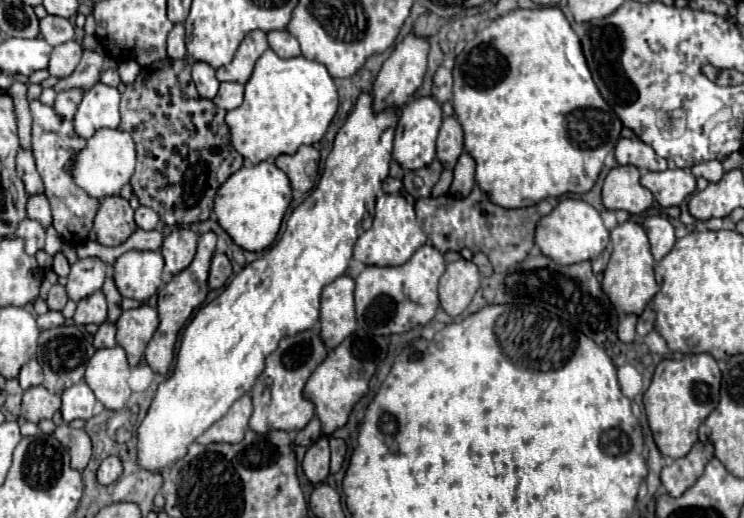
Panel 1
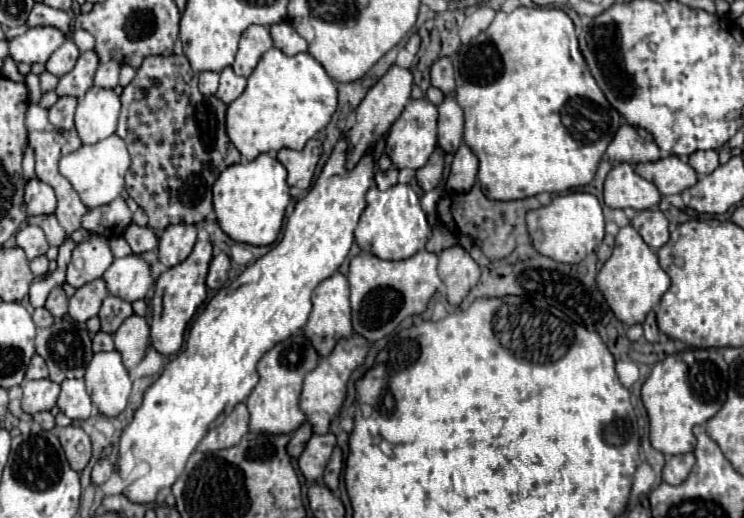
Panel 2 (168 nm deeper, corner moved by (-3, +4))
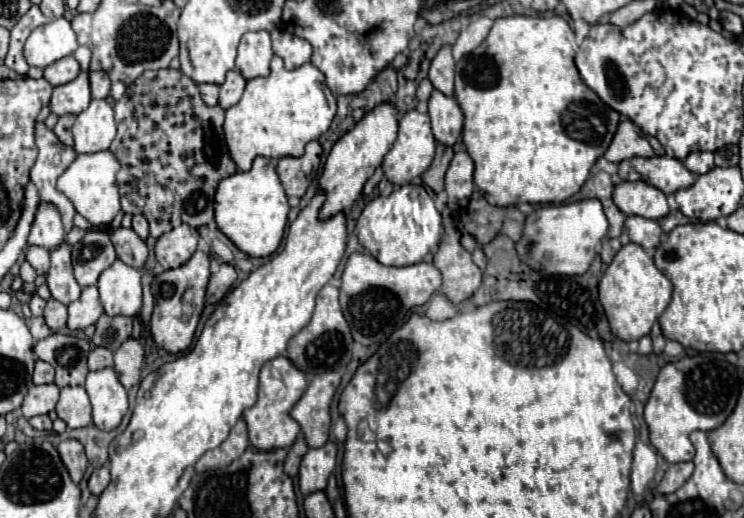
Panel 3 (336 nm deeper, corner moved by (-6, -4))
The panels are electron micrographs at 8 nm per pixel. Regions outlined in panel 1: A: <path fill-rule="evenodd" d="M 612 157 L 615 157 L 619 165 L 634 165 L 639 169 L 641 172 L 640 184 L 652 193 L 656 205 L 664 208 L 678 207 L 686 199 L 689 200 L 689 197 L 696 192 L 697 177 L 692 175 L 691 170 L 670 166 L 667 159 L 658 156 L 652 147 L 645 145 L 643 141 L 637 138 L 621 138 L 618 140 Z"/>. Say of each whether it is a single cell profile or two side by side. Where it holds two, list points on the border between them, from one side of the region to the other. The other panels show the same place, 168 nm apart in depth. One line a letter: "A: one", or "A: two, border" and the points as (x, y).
A: two, border (670, 167), (664, 170), (641, 172)

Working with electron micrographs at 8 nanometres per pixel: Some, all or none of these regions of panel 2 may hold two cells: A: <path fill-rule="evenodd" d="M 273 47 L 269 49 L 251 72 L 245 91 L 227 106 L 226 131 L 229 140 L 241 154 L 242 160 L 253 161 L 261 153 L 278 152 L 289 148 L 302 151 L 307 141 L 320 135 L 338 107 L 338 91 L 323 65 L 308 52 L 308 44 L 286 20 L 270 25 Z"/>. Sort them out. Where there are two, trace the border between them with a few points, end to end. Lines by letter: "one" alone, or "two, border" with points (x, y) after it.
A: two, border (273, 46), (289, 55), (307, 52)

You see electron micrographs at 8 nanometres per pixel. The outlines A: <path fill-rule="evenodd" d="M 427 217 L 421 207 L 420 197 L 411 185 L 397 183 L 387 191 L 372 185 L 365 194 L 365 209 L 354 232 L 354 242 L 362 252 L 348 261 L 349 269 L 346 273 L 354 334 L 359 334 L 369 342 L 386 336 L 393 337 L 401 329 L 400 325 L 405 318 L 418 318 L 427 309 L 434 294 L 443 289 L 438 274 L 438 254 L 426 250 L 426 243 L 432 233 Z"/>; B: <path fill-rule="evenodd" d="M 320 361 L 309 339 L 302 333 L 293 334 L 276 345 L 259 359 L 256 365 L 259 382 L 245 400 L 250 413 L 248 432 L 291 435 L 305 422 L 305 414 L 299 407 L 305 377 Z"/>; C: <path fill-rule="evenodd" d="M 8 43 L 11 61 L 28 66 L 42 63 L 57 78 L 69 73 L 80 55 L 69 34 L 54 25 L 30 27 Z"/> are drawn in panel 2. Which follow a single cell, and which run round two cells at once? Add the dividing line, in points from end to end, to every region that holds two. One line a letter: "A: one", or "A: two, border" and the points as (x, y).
A: two, border (425, 250), (419, 250), (406, 258), (396, 260), (380, 258), (366, 251), (362, 252)
B: one
C: two, border (68, 36), (55, 50), (44, 63)

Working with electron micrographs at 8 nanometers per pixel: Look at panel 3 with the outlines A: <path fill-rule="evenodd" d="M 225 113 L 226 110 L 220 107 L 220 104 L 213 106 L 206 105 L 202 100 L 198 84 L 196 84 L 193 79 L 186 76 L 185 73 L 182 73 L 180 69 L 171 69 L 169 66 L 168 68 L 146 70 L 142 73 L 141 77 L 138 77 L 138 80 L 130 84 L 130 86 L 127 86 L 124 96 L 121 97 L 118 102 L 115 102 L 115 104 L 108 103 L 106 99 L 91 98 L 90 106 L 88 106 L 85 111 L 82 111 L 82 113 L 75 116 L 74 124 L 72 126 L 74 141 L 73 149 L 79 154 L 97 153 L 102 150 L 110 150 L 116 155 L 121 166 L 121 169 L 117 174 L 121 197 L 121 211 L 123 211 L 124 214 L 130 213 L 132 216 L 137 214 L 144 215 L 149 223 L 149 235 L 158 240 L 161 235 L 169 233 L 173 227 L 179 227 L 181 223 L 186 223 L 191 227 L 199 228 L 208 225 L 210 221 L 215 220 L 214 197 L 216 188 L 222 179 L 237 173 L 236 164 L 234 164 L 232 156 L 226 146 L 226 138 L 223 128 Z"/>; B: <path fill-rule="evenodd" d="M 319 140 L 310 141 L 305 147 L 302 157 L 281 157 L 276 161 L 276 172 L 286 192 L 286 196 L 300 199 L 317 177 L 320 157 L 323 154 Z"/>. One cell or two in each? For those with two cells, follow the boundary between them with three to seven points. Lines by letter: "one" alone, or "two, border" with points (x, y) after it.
A: two, border (113, 104), (116, 133), (108, 147), (109, 149)
B: one

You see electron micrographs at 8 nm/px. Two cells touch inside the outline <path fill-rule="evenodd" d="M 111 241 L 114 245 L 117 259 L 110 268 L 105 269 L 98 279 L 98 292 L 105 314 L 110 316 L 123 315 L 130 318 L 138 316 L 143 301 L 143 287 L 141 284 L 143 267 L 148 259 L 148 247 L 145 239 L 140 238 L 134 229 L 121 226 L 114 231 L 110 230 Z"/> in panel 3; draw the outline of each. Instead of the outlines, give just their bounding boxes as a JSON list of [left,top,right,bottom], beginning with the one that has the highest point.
[[110,226,149,270],[98,259,143,316]]

